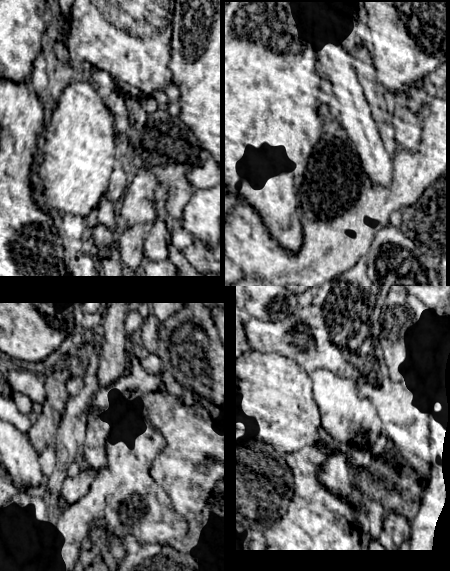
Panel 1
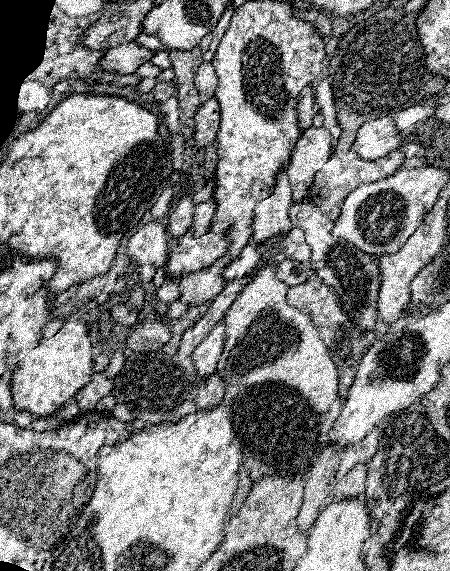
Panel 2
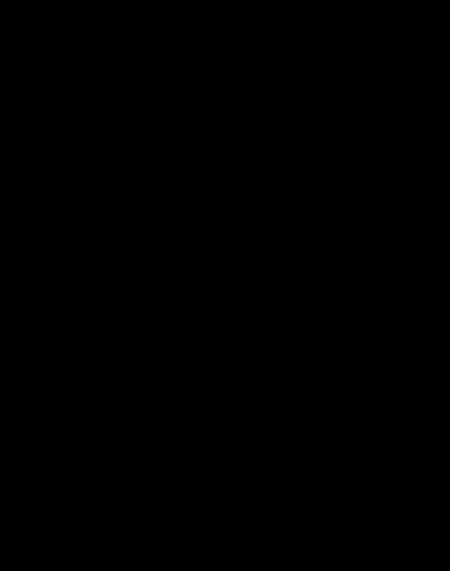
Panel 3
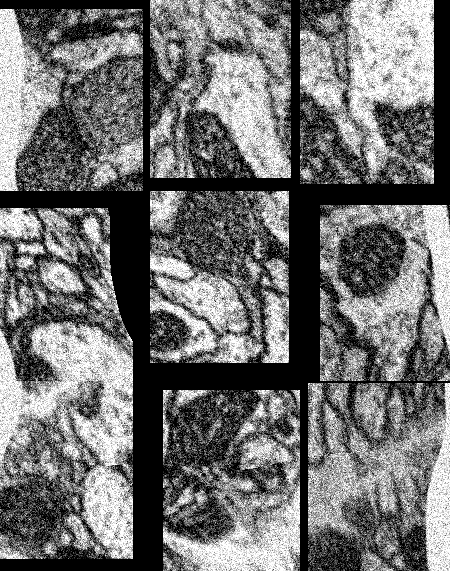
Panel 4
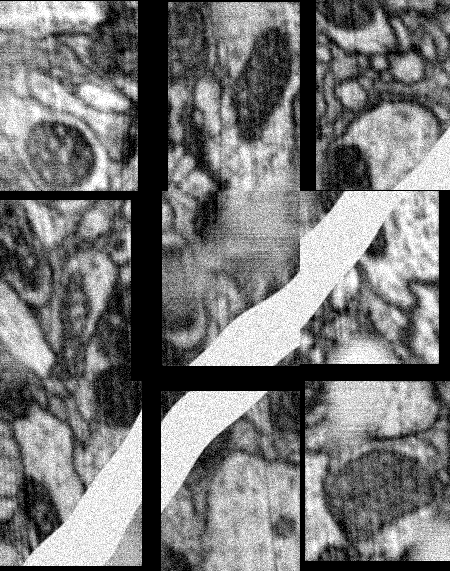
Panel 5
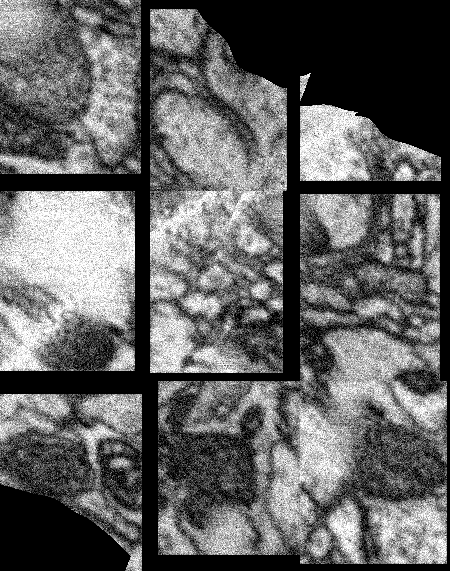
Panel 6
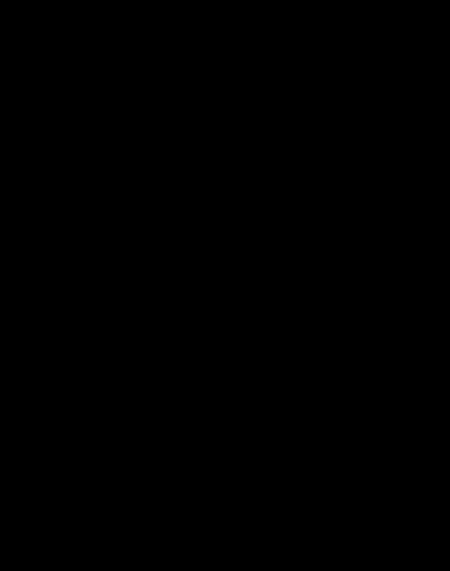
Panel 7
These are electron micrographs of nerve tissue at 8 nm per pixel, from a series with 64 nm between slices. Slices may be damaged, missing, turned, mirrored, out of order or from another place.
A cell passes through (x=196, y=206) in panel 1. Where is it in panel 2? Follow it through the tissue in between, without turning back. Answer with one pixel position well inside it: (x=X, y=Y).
(x=209, y=394)

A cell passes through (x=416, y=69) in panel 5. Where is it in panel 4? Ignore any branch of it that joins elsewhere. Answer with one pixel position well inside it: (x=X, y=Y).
(x=55, y=276)

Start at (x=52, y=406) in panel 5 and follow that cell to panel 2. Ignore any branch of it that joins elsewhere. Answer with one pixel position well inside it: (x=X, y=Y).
(x=353, y=484)

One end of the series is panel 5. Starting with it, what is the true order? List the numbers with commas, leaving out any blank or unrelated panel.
5, 2, 4, 6, 1

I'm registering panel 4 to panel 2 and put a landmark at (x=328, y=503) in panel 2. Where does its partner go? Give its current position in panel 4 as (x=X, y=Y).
(x=247, y=36)

